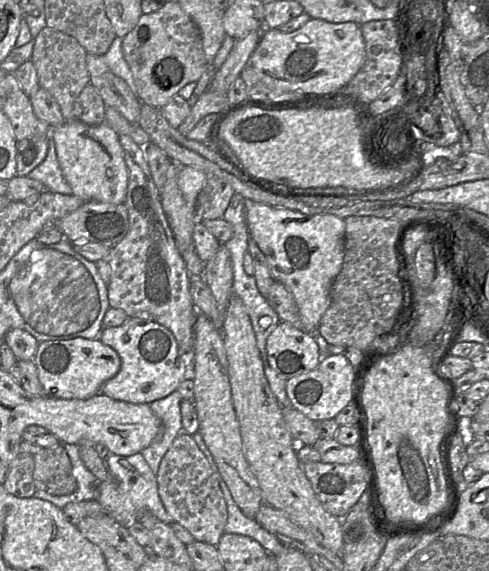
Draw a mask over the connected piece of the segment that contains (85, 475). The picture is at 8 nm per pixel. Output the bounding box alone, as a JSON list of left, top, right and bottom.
[34,444,99,509]

